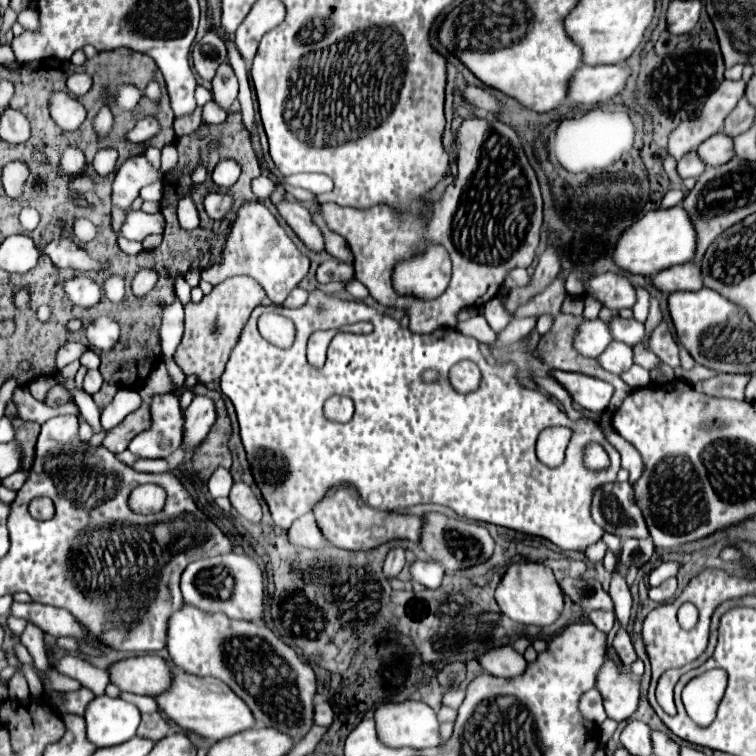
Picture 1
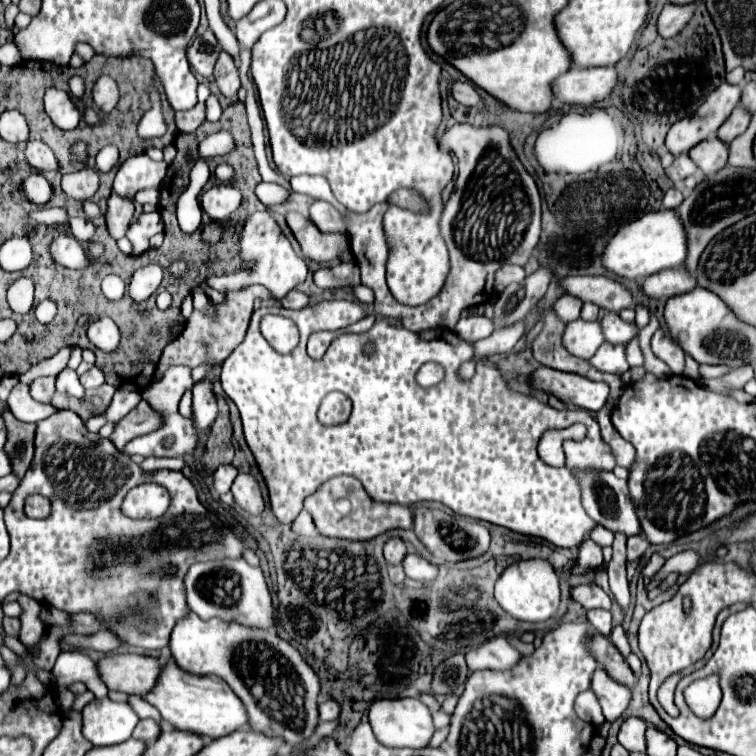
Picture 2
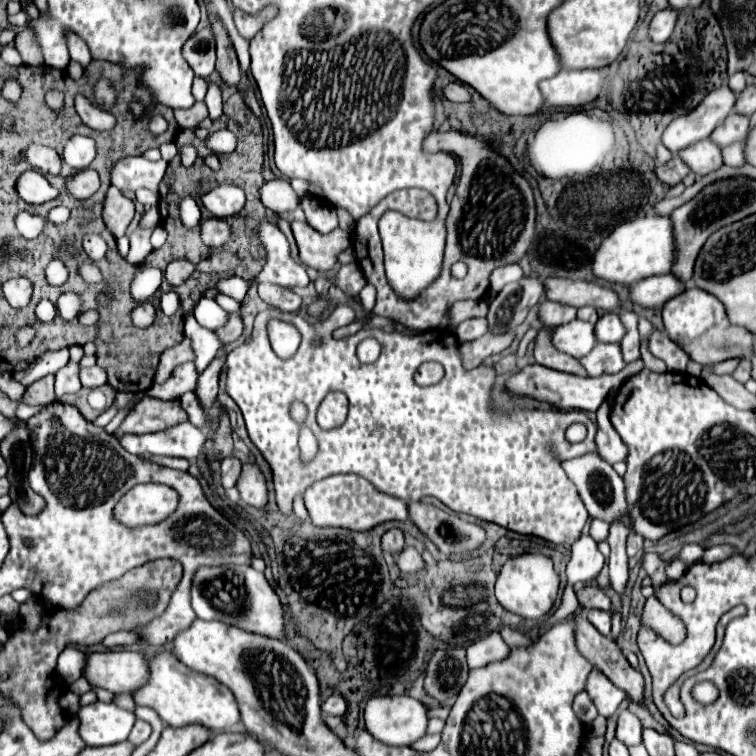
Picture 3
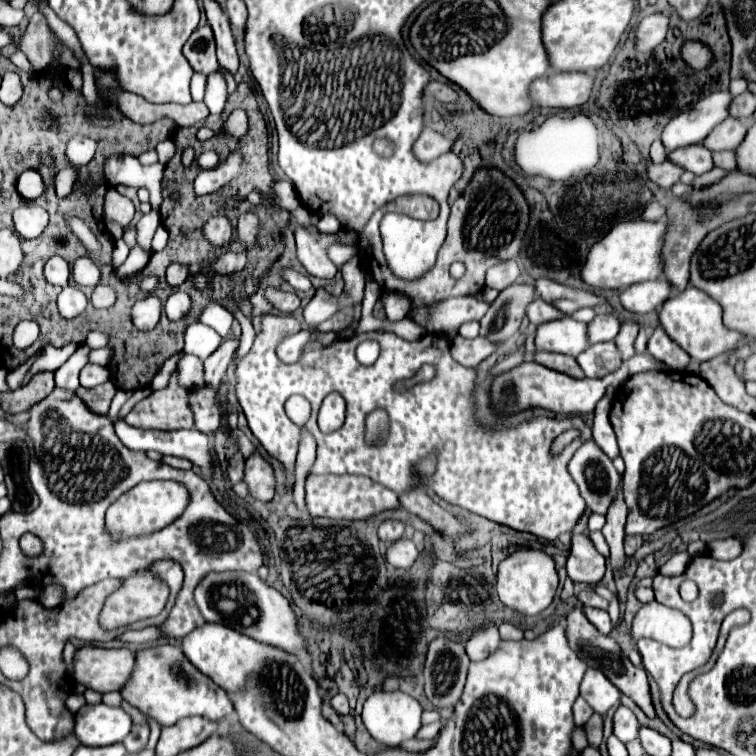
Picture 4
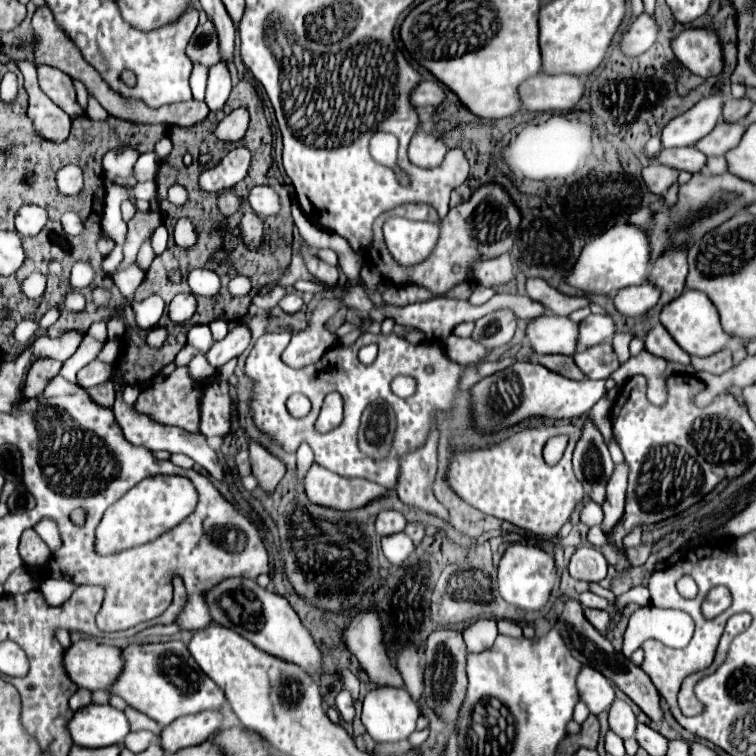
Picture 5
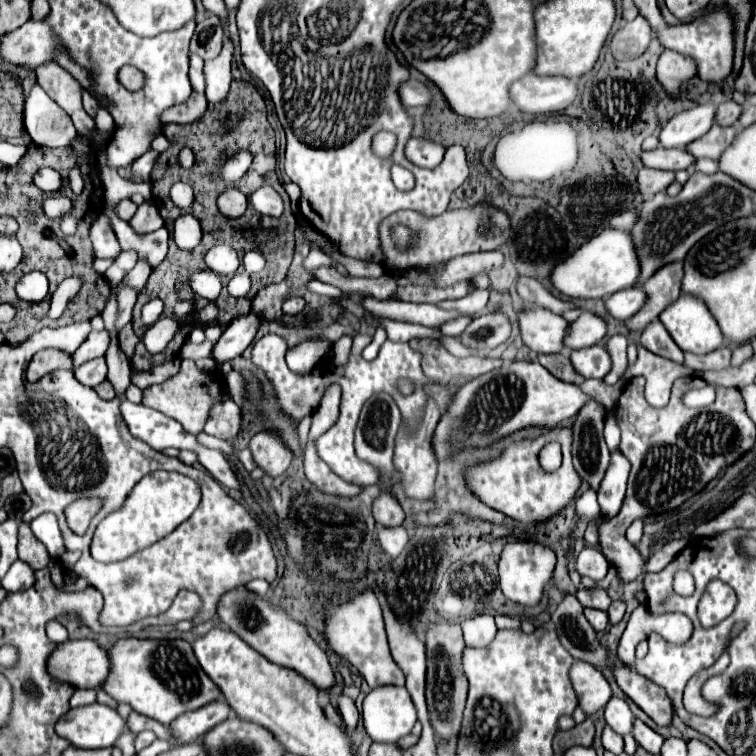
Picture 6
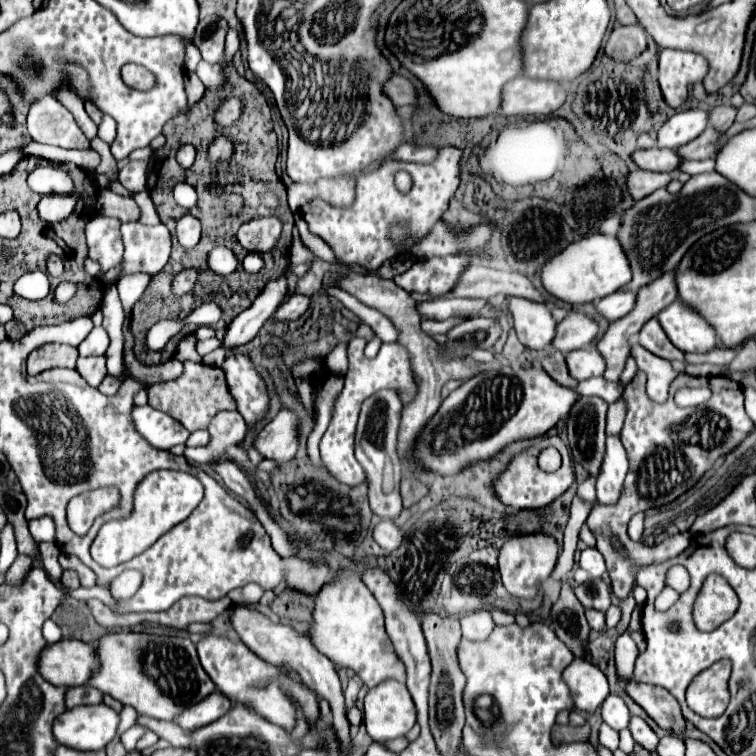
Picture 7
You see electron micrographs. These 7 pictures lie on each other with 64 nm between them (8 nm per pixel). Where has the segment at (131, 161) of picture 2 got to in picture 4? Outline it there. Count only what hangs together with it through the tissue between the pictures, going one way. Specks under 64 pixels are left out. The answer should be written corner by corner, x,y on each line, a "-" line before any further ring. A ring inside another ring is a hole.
130,154
110,156
104,162
104,176
106,182
116,184
130,184
130,186
146,186
150,192
150,203
154,209
159,209
162,204
161,180
165,165
157,163
156,166
142,166
138,158

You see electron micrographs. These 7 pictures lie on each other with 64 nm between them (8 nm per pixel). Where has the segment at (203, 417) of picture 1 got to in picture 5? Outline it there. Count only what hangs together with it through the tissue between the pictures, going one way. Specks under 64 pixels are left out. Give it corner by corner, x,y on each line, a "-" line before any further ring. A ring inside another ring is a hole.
236,322
236,326
232,330
228,330
228,334
214,342
212,348
206,352
206,358
210,364
214,364
216,368
218,366
224,366
228,360
240,356
248,346
250,346
250,328
246,322

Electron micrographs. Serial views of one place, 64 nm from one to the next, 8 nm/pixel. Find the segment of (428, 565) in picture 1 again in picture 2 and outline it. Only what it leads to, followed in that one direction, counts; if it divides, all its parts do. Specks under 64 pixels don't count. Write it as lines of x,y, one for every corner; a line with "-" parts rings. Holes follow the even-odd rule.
406,554
402,566
404,566
404,574
408,578
420,580
420,582
432,582
438,574
438,568
418,554

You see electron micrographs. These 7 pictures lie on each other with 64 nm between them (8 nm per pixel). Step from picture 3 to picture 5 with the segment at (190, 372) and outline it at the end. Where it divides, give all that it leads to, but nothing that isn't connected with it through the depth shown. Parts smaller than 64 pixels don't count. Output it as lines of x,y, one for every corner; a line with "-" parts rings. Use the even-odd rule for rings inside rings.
194,356
192,362
188,364
188,368
190,368
190,372
192,372
192,376
196,380
206,380
206,378
210,378
214,374
212,364
204,356

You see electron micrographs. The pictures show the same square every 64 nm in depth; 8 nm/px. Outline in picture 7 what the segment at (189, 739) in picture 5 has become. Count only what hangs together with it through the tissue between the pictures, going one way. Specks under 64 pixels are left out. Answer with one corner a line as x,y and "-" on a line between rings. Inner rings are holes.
214,690
208,696
204,696
200,702
188,706
176,718
176,722
178,722
180,728
196,730
196,728
206,726
206,724
218,720
220,716
224,716
224,712
228,712
228,708
232,708
232,700
226,694

